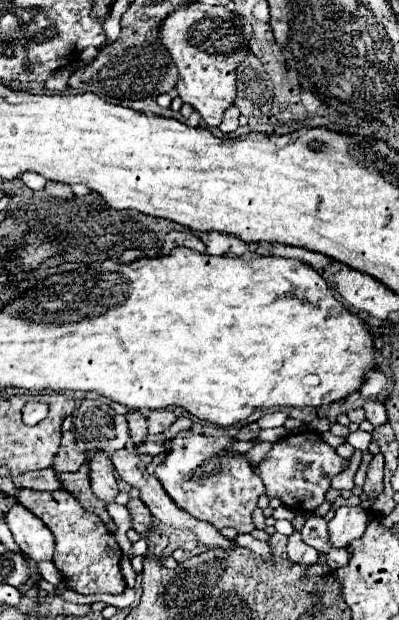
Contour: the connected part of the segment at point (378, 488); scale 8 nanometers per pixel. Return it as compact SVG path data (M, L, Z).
M375 455L367 465L367 477L363 483L363 493L369 499L375 499L383 491L383 455Z

